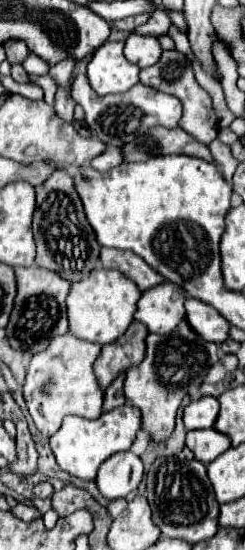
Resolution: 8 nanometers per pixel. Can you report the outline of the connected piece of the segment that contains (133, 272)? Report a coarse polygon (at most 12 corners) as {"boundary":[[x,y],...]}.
{"boundary":[[103,248],[105,270],[119,270],[141,292],[165,282],[131,250]]}

